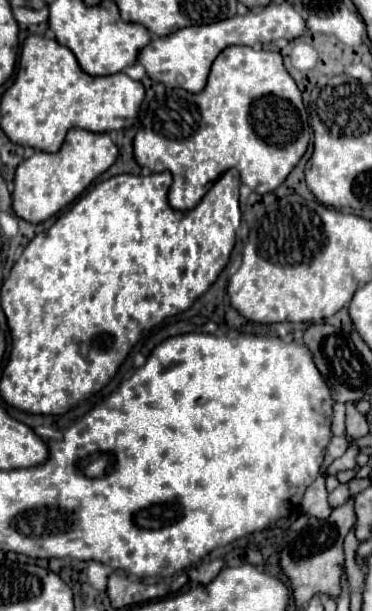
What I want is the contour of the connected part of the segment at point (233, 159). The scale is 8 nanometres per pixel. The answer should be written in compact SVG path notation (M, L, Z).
M231 45L223 49L213 61L209 81L203 91L189 93L185 89L165 89L163 95L151 99L141 115L139 131L133 139L135 161L151 171L171 171L173 183L169 187L169 205L179 211L193 209L207 193L209 185L235 167L241 173L241 181L255 193L275 191L291 169L299 163L309 145L309 123L303 107L301 91L293 77L283 67L283 57L273 51Z

